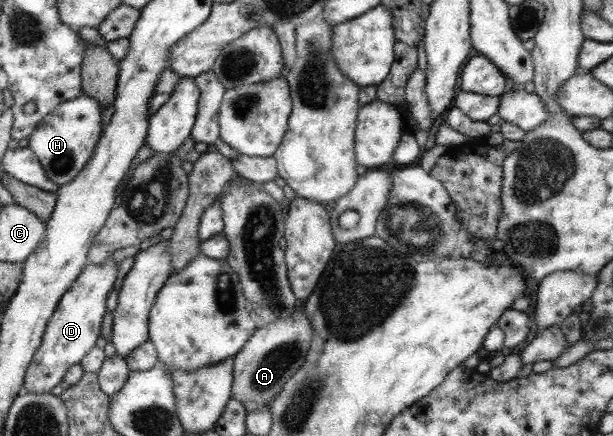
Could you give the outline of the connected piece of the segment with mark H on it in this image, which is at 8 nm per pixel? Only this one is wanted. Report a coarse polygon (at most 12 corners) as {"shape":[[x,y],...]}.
{"shape":[[81,94],[40,122],[28,148],[57,189],[78,177],[105,132]]}

